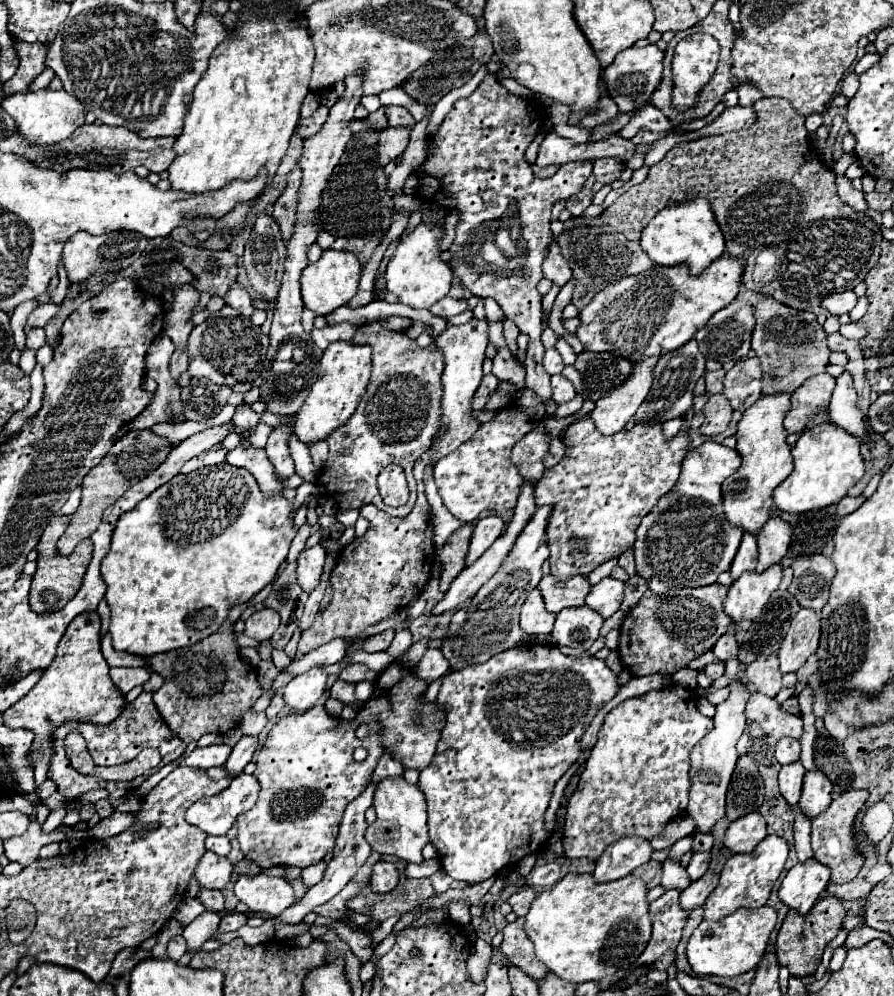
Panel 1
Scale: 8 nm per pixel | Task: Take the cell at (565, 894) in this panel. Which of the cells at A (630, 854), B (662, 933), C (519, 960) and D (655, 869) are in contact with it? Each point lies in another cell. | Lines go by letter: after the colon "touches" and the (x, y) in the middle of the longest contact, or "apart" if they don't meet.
A: touches (608, 881)
B: touches (650, 933)
C: touches (533, 946)
D: touches (641, 879)

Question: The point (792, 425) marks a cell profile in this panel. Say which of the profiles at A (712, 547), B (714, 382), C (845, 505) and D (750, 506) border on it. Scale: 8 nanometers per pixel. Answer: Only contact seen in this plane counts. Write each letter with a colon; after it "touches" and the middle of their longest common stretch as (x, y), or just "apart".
A: apart
B: apart
C: apart
D: touches (787, 414)

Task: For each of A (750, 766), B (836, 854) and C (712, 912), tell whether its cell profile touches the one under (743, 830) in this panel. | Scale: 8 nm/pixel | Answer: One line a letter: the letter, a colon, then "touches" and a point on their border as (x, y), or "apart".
A: touches (744, 815)
B: apart
C: touches (753, 850)

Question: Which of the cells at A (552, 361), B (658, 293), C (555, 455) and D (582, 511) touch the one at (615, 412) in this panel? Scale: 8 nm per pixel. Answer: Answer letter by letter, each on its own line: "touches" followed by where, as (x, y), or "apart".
A: apart
B: touches (645, 358)
C: apart
D: touches (600, 431)

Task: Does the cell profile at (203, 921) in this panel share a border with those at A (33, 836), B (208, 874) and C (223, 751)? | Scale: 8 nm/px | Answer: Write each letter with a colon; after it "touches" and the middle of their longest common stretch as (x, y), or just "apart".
A: apart
B: apart
C: apart

